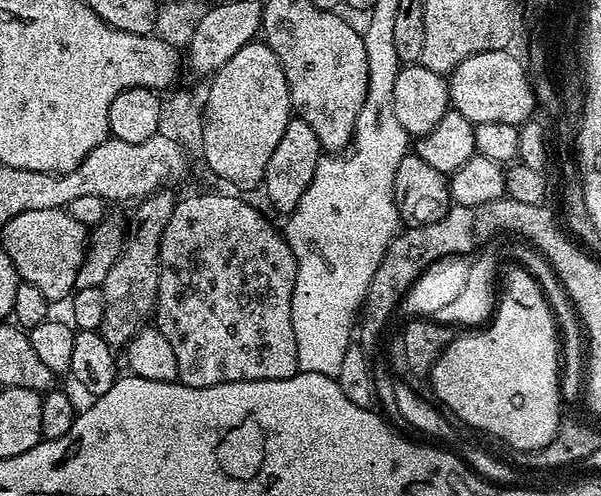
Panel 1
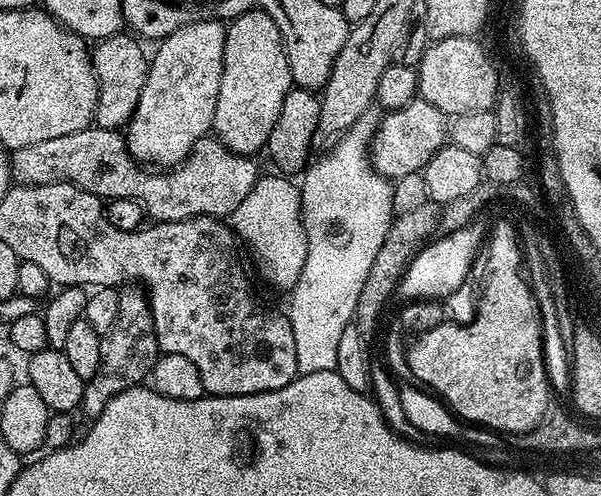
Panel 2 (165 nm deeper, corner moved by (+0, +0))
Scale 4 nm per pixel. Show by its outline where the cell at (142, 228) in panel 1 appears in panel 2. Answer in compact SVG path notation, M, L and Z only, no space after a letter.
M130 286L121 293L115 326L101 337L100 345L102 360L99 362L98 374L85 383L80 407L81 413L84 412L92 420L106 408L112 398L126 389L141 385L149 377L160 355L152 307L149 306L147 293L141 287Z

